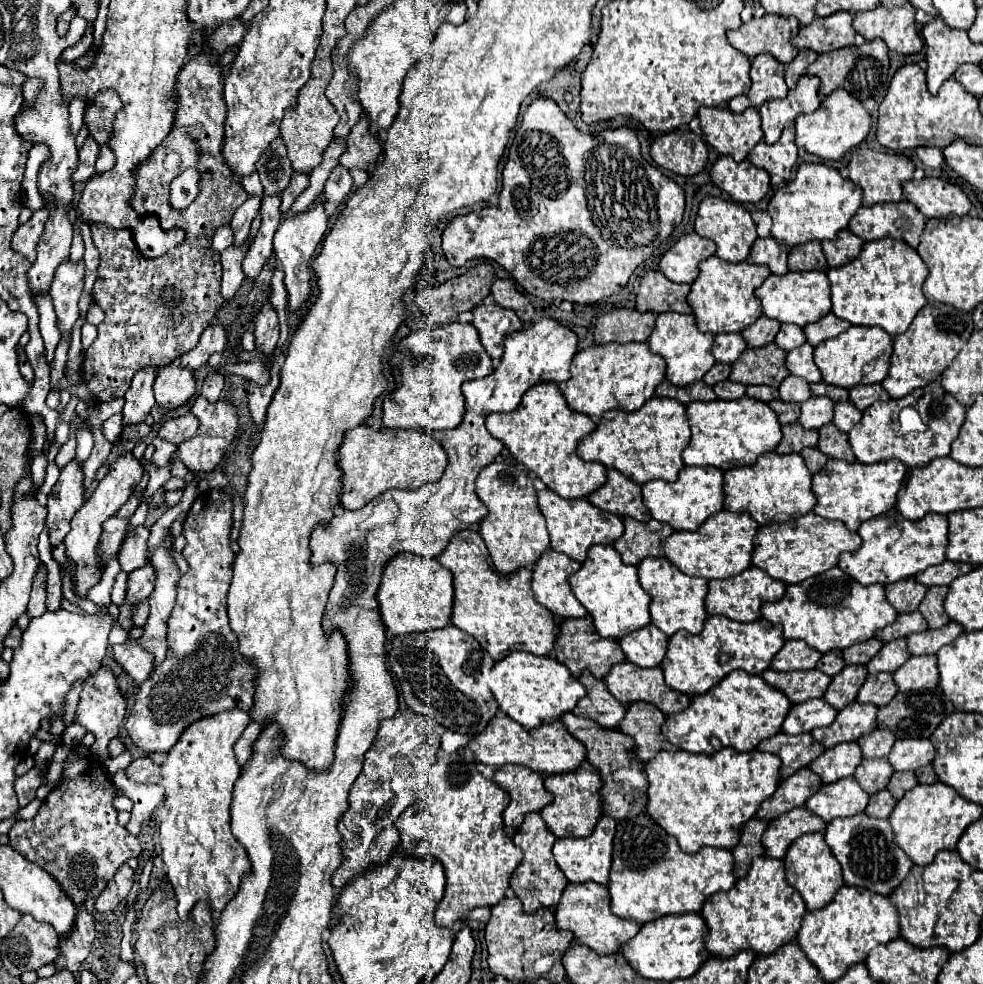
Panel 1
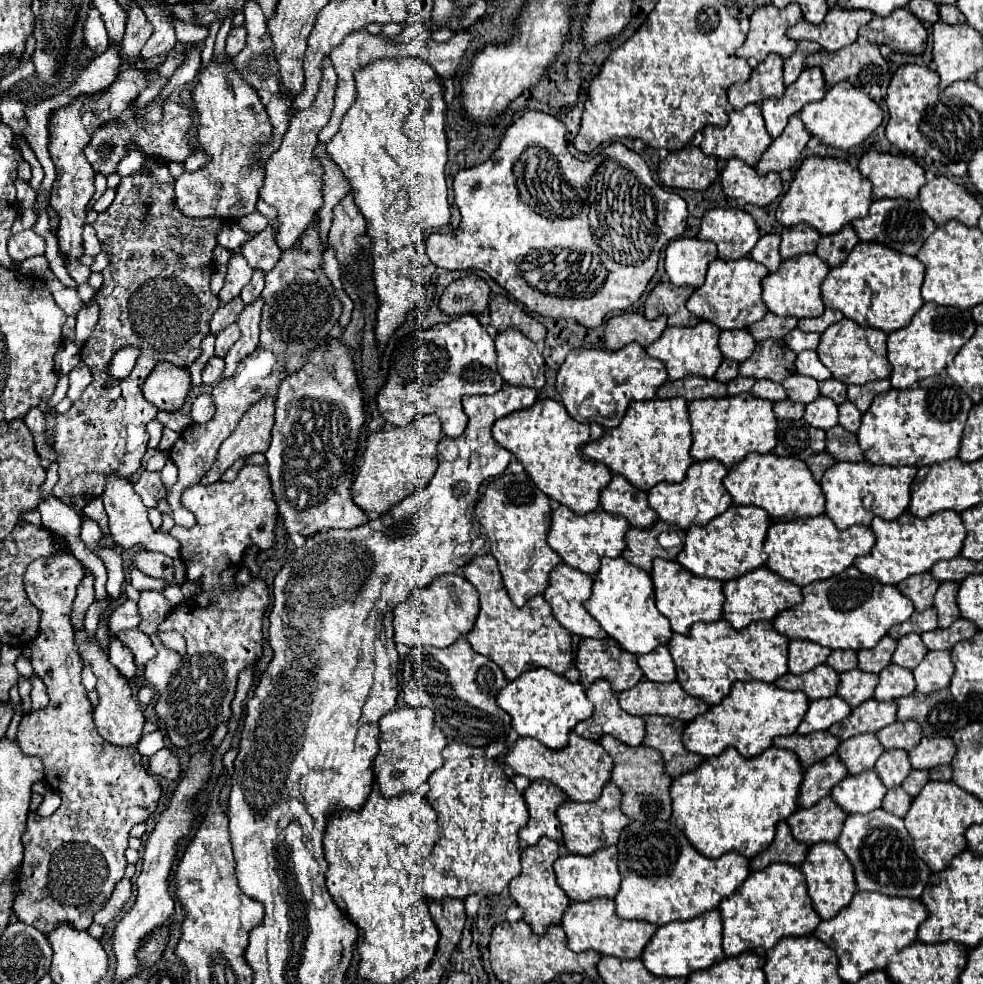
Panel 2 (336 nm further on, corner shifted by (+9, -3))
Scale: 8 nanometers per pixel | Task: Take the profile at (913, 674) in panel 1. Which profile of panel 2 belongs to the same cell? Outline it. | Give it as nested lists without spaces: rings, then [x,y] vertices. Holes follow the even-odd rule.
[[[928,651],[924,661],[912,671],[916,679],[916,691],[932,693],[950,687],[954,675],[954,663],[950,651]]]

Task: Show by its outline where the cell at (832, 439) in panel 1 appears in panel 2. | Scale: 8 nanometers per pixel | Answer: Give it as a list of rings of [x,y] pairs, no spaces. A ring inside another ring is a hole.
[[[840,425],[826,431],[826,451],[836,457],[836,461],[864,461],[856,435]]]

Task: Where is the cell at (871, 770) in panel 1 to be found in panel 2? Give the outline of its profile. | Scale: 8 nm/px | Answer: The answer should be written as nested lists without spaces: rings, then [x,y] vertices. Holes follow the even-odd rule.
[[[902,749],[884,751],[874,769],[878,771],[882,783],[884,783],[888,789],[902,785],[902,781],[904,781],[904,779],[908,777],[908,773],[912,771],[912,765],[910,765],[910,761],[908,761],[908,751],[902,751]]]

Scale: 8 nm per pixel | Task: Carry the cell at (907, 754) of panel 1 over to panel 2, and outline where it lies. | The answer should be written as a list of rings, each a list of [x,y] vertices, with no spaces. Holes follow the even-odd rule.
[[[922,737],[922,741],[908,751],[914,769],[932,769],[950,763],[956,755],[956,745],[950,737]]]

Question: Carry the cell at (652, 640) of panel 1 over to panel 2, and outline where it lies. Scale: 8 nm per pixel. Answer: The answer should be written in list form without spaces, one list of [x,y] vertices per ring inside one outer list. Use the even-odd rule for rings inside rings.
[[[660,645],[648,655],[638,657],[638,665],[644,671],[644,677],[656,683],[670,683],[676,679],[676,665],[666,645]]]

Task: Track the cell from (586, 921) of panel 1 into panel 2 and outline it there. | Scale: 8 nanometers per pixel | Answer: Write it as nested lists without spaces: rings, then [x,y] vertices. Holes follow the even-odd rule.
[[[592,899],[586,903],[572,903],[562,917],[562,929],[566,931],[568,947],[574,953],[584,953],[594,949],[600,955],[634,959],[642,955],[644,947],[656,933],[658,925],[652,925],[648,921],[624,921],[616,915],[614,899]]]

